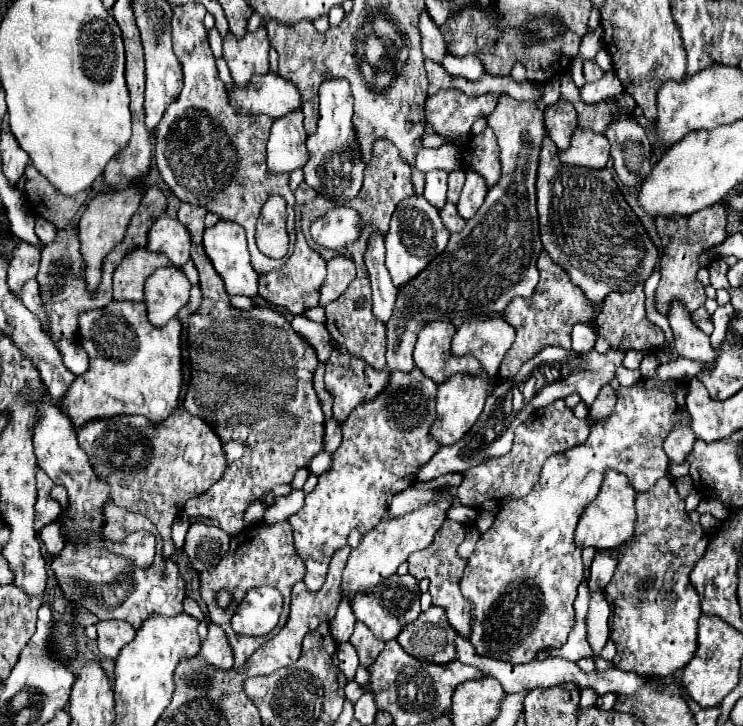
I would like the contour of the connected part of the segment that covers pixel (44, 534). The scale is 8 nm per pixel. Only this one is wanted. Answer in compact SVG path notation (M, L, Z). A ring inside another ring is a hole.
M58 521L49 524L49 526L45 526L45 528L39 532L39 536L41 536L41 540L43 540L43 544L45 544L45 548L47 548L47 552L49 552L51 556L57 556L64 548L65 542L60 534Z

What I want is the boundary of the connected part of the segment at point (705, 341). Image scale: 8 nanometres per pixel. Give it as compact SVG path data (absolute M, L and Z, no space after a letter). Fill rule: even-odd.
M673 300L667 310L667 320L673 330L673 344L679 356L689 360L703 360L705 368L711 370L717 358L717 352L709 344L709 336L705 336L691 320L691 314L681 306L681 302Z

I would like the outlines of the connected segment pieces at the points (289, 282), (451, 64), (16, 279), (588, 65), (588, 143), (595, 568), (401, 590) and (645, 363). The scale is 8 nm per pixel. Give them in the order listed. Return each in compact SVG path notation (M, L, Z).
M295 222L295 234L297 234L297 242L295 242L295 250L289 256L289 260L285 262L285 266L271 270L267 274L261 274L259 278L259 294L261 298L265 298L271 306L275 308L283 308L287 312L295 314L303 314L307 308L317 306L319 302L319 288L323 284L325 278L325 260L307 246L303 232L299 230L299 222Z
M447 56L441 60L441 66L451 74L451 76L463 76L471 82L479 80L485 70L481 66L481 62L477 60L477 56L465 56L465 58L455 58L455 56Z
M21 240L15 248L15 254L9 262L9 274L7 274L7 284L15 294L21 294L23 284L29 278L35 278L39 270L39 246L29 244Z
M585 60L583 74L585 74L585 80L587 82L595 82L595 80L599 80L603 76L603 70L595 64L595 60Z
M579 128L573 132L571 146L559 152L563 164L585 166L585 168L605 168L609 160L609 142L603 134L595 134L593 130Z
M599 552L591 564L591 578L589 578L589 588L593 592L603 592L605 586L609 584L613 570L615 570L615 560L609 556L609 552Z
M393 574L393 576L385 578L385 582L381 582L379 586L375 586L371 592L355 594L351 600L351 608L353 608L355 618L359 622L363 622L379 640L389 642L399 636L399 632L403 630L405 624L415 622L417 616L421 614L417 580L411 574L405 574L405 576Z
M647 354L647 356L641 360L641 366L639 366L641 376L643 376L643 378L651 378L651 376L655 374L657 366L659 366L659 358L657 358L655 354Z

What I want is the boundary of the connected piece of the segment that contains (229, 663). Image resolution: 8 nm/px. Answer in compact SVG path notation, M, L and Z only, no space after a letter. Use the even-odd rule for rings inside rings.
M209 624L209 634L205 642L201 644L201 656L217 666L217 668L233 668L233 650L229 646L229 640L225 638L225 632L217 624Z

